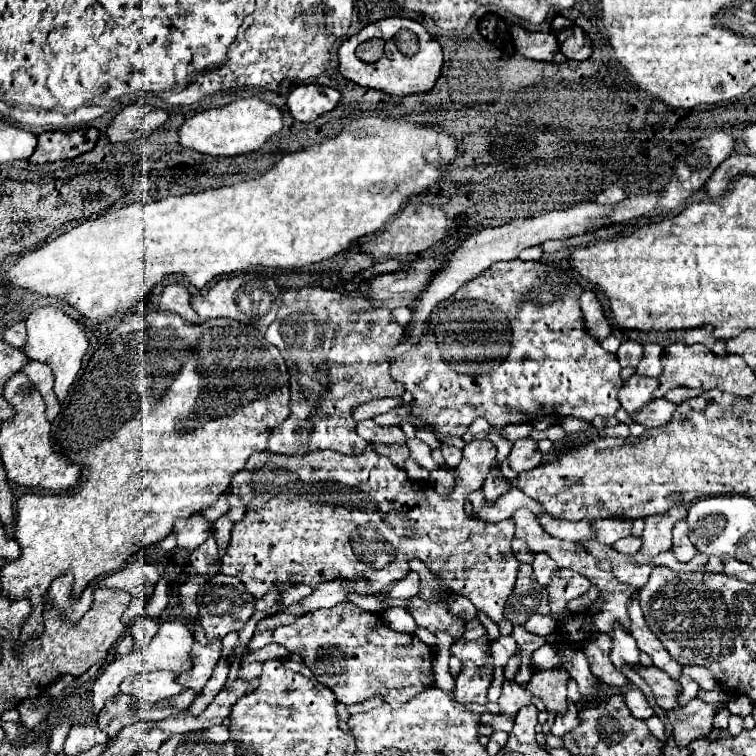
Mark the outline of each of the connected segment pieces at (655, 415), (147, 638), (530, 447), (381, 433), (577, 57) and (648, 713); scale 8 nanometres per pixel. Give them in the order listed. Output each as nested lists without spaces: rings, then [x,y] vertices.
[[[652,399],[648,405],[644,405],[642,411],[630,415],[630,419],[644,427],[662,427],[664,423],[668,423],[674,409],[676,405],[668,399]]]
[[[138,617],[138,619],[132,623],[130,631],[132,631],[134,641],[148,645],[148,643],[154,639],[156,631],[158,631],[158,621],[154,621],[154,619],[150,619],[150,617]]]
[[[518,439],[510,453],[510,467],[516,473],[530,471],[542,463],[542,453],[538,449],[538,443],[532,439]]]
[[[372,419],[364,421],[364,427],[372,427],[372,441],[376,443],[404,443],[404,431],[400,427],[380,427]]]
[[[556,17],[552,21],[552,33],[556,35],[560,49],[568,59],[574,61],[586,61],[592,55],[592,41],[586,31],[582,31],[578,25],[574,25],[566,17]]]
[[[630,687],[630,689],[626,691],[624,699],[626,699],[626,705],[628,705],[628,709],[630,709],[632,717],[636,717],[636,719],[644,719],[644,721],[646,721],[648,717],[652,717],[652,715],[654,715],[654,709],[650,707],[648,699],[644,697],[644,693],[642,693],[640,689]]]

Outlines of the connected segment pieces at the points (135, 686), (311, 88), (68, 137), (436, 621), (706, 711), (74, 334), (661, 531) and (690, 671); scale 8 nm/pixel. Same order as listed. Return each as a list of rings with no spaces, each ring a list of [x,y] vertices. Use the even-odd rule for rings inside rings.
[[[154,671],[124,679],[120,691],[126,695],[134,695],[146,703],[158,703],[162,699],[182,693],[182,687],[174,681],[174,675],[170,671]]]
[[[298,85],[290,89],[288,109],[296,121],[316,121],[340,105],[340,91],[322,85]]]
[[[78,129],[70,133],[62,131],[42,133],[38,137],[36,151],[30,157],[30,163],[52,163],[74,159],[82,153],[88,153],[96,145],[98,137],[100,137],[98,129]]]
[[[412,597],[408,611],[414,617],[414,621],[418,623],[418,627],[426,627],[432,633],[448,631],[448,633],[454,635],[454,639],[462,637],[464,623],[460,621],[460,617],[456,617],[450,611],[450,607],[448,607],[446,601],[426,603],[420,597]]]
[[[692,699],[692,703],[686,703],[680,707],[680,711],[668,711],[666,717],[674,727],[674,739],[676,743],[688,745],[694,739],[700,739],[708,735],[714,729],[714,715],[718,713],[718,705],[704,703],[702,699]]]
[[[52,305],[38,307],[26,319],[26,327],[28,327],[28,341],[26,341],[24,353],[40,363],[46,363],[54,371],[54,393],[60,401],[64,401],[68,397],[70,385],[74,383],[74,379],[82,367],[82,359],[88,349],[88,339],[86,339],[84,331],[80,329],[78,321],[70,319],[64,311],[60,311]]]
[[[676,503],[672,505],[666,513],[658,513],[658,515],[650,515],[642,533],[642,549],[640,555],[644,557],[656,557],[664,551],[668,551],[672,547],[672,529],[676,525],[676,521],[686,519],[688,513],[688,505],[686,503]]]
[[[683,666],[682,675],[686,675],[694,679],[702,689],[714,689],[714,685],[717,685],[717,681],[712,677],[712,673],[710,673],[710,671],[708,671],[704,666]]]

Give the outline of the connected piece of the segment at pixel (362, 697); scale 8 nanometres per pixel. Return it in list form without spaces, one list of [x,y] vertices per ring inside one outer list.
[[[348,601],[330,609],[316,609],[314,613],[298,617],[288,627],[278,627],[274,641],[290,653],[300,653],[314,677],[330,687],[344,705],[362,703],[376,693],[390,707],[398,709],[434,685],[432,651],[428,645],[418,641],[416,635],[396,633],[384,627],[378,615],[362,611]]]

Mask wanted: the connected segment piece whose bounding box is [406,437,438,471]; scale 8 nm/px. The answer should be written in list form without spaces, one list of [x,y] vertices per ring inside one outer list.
[[[408,437],[408,439],[406,439],[406,445],[408,445],[408,449],[410,449],[410,455],[412,455],[424,469],[428,469],[428,471],[438,469],[438,463],[432,459],[430,447],[428,447],[426,443],[422,443],[422,441],[416,439],[416,437]]]

